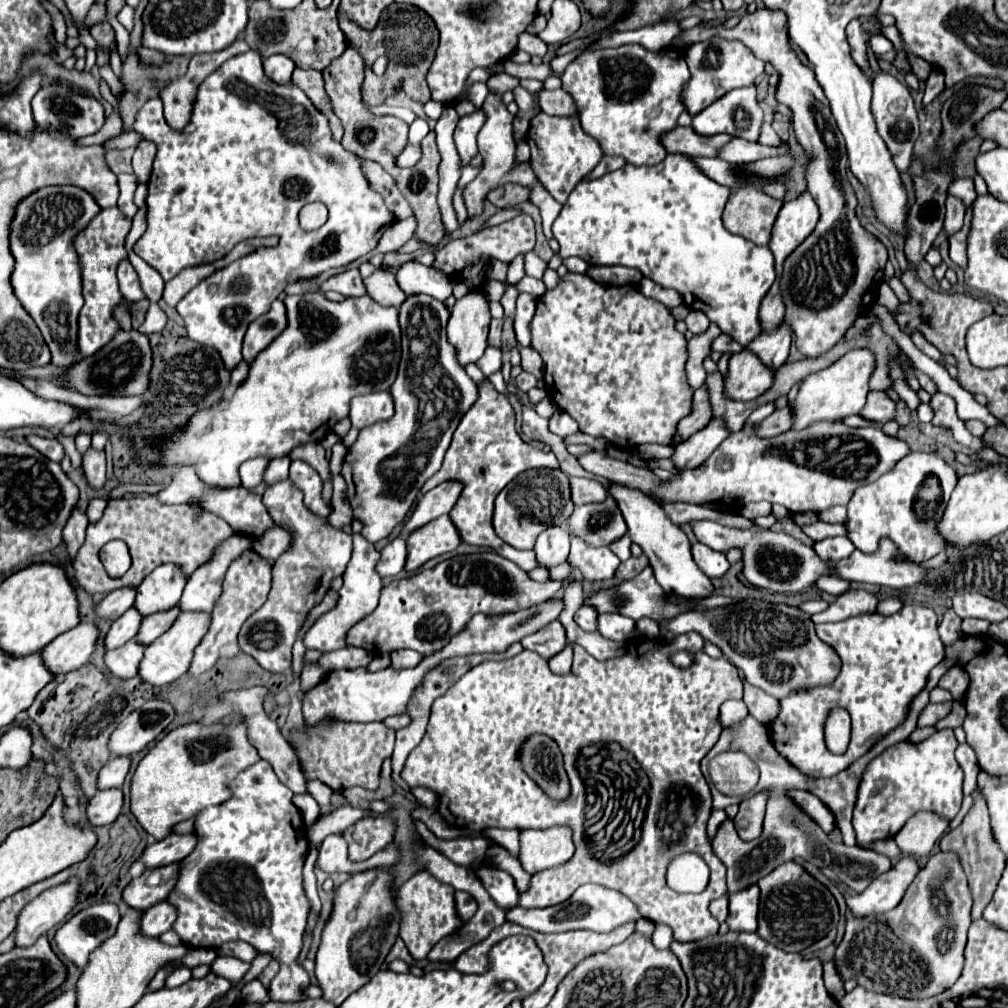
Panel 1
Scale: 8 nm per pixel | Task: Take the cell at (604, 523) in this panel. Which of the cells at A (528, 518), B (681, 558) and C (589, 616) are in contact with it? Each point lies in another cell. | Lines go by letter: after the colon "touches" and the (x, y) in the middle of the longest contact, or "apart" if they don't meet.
A: touches (570, 515)
B: touches (620, 511)
C: apart

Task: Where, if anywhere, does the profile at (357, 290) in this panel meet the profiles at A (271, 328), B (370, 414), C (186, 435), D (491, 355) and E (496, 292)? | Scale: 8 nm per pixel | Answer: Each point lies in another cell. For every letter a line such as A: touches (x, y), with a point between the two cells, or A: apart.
A: apart
B: apart
C: touches (356, 297)
D: apart
E: apart

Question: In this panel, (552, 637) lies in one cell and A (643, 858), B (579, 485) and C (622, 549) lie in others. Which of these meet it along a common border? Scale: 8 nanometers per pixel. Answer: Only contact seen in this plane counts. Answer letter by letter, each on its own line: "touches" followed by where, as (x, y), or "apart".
A: touches (536, 652)
B: apart
C: apart

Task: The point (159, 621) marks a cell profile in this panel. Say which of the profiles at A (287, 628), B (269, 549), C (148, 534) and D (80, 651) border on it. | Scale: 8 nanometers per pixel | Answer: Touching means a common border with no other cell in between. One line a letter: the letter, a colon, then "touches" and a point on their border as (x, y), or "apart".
A: apart
B: apart
C: apart
D: apart

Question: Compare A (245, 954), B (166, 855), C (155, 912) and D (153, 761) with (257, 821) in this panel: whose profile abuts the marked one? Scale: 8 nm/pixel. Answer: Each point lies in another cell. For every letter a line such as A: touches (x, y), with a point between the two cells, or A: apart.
A: touches (239, 940)
B: touches (193, 848)
C: touches (175, 909)
D: touches (230, 788)

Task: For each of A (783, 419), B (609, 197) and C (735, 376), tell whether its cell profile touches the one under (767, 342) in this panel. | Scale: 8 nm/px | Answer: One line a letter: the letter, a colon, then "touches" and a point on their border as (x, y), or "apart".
A: apart
B: touches (755, 338)
C: touches (760, 359)

